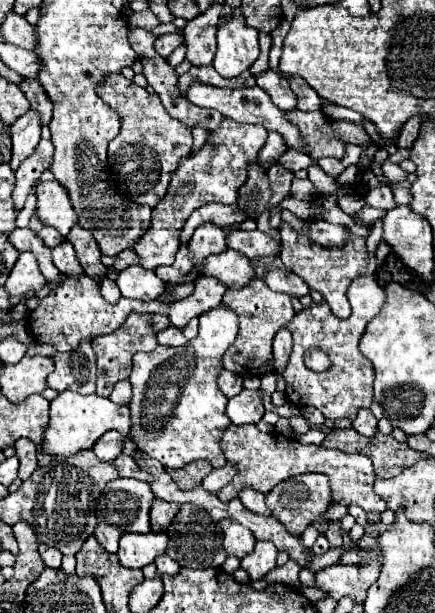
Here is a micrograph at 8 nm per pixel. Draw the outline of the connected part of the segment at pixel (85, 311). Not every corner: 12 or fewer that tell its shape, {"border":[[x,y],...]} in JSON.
{"border":[[90,276],[66,278],[30,311],[36,342],[58,352],[114,332],[130,312],[184,330],[222,296],[108,304]]}

